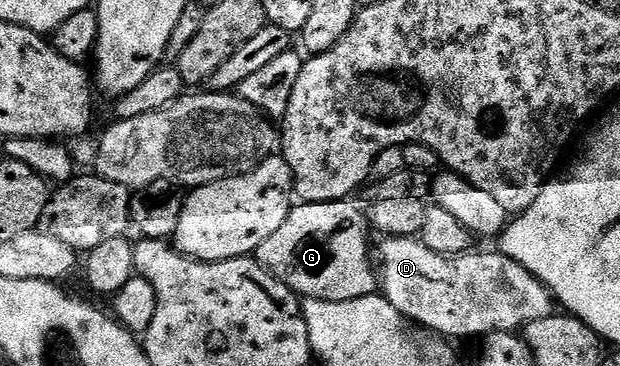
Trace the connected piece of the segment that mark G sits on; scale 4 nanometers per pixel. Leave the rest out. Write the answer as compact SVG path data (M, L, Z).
M350 199L330 200L320 204L296 203L281 226L253 253L254 259L268 272L277 277L289 290L300 298L325 302L353 302L353 298L376 295L377 268L373 263L373 248L367 245L368 229L365 216L351 205Z

